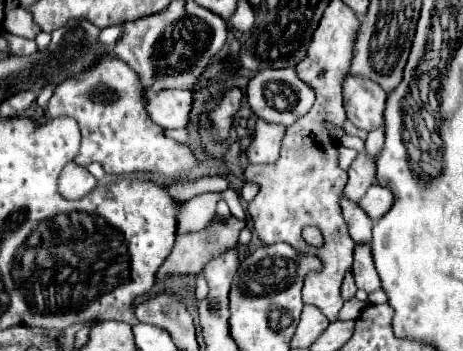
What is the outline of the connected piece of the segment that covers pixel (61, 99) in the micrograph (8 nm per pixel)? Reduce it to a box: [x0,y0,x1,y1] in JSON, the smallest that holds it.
[38,55,196,179]

